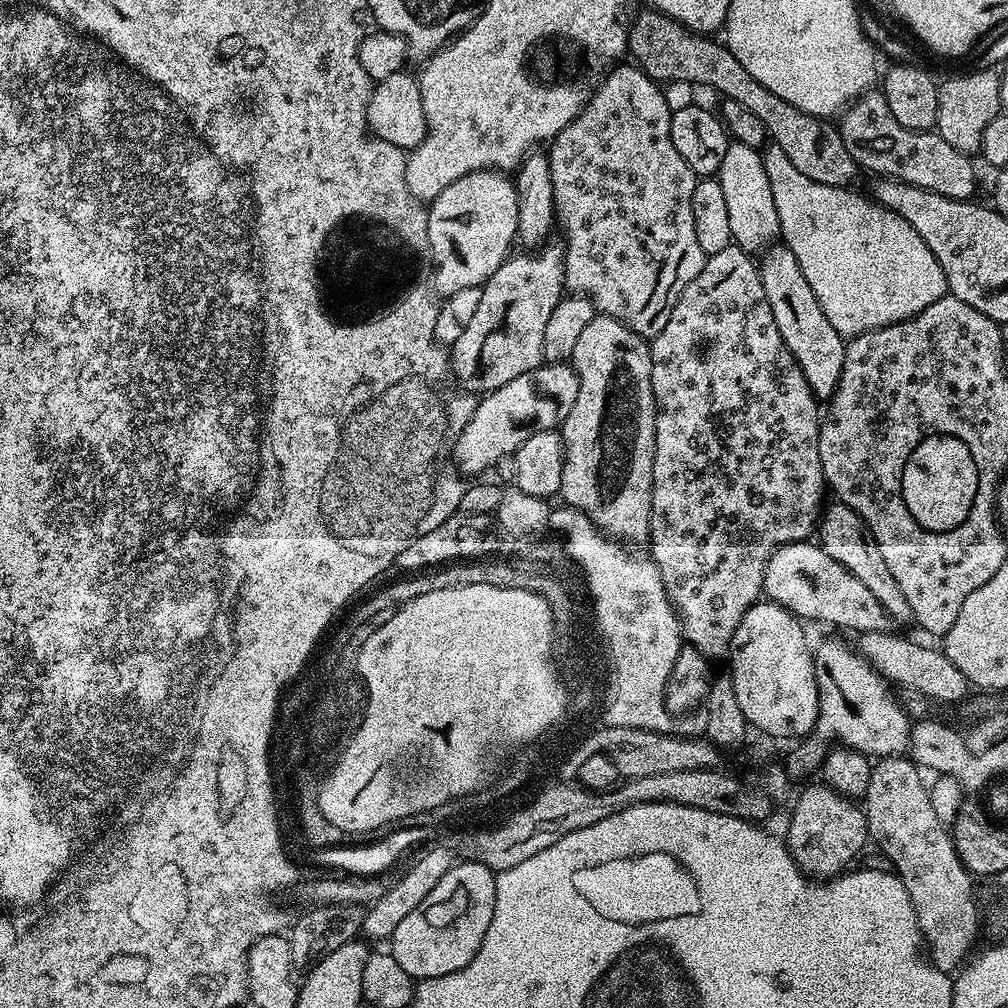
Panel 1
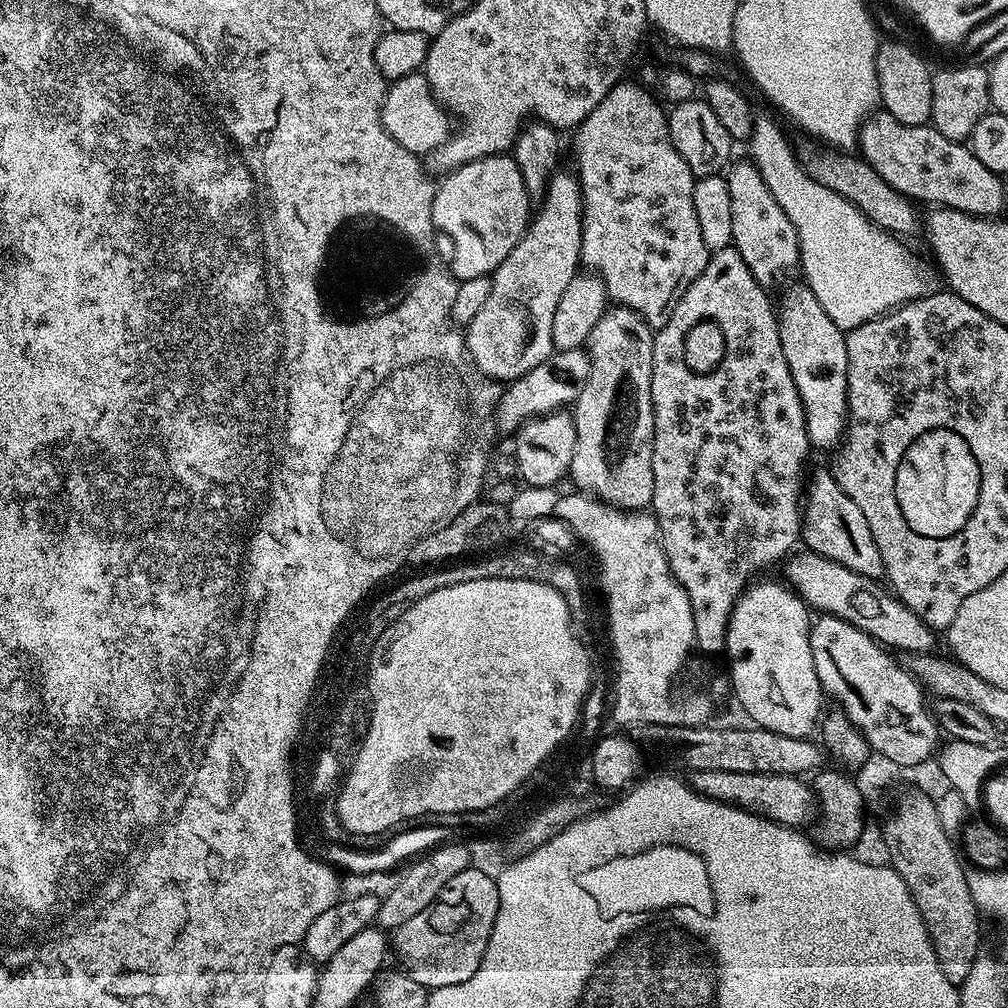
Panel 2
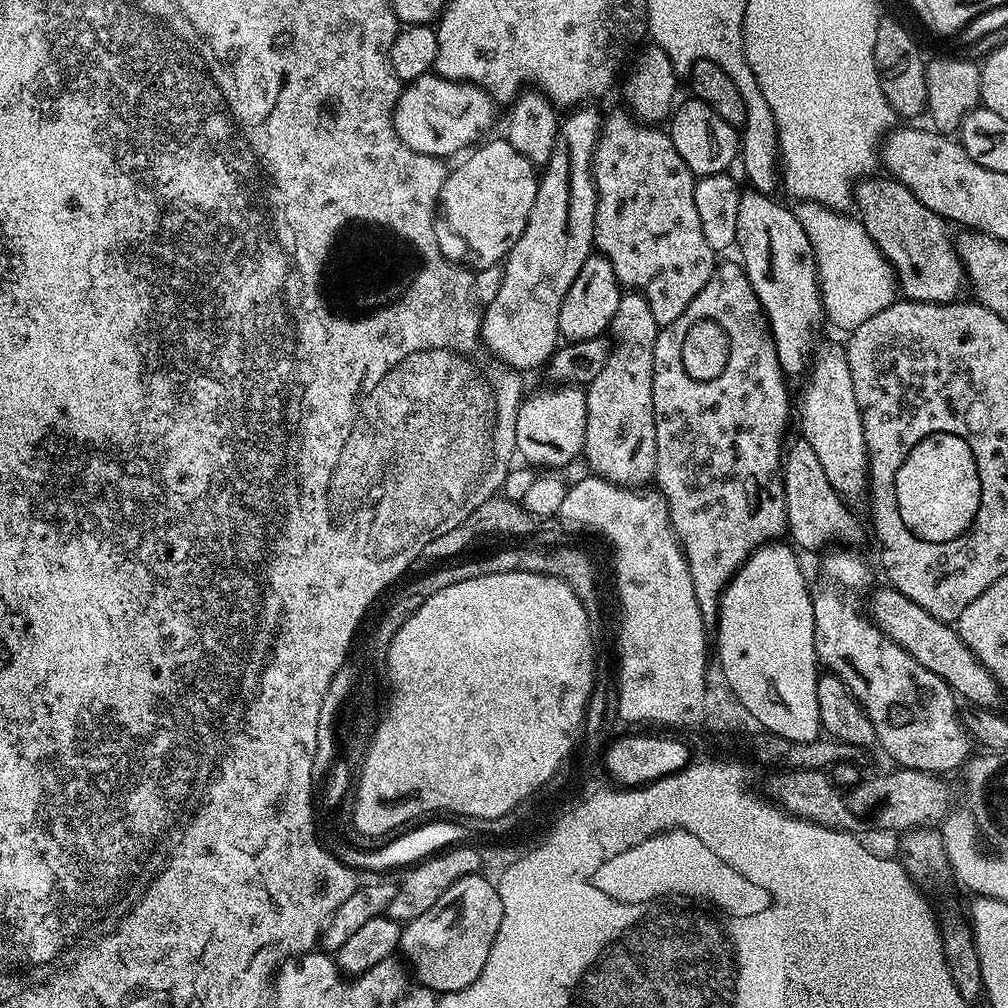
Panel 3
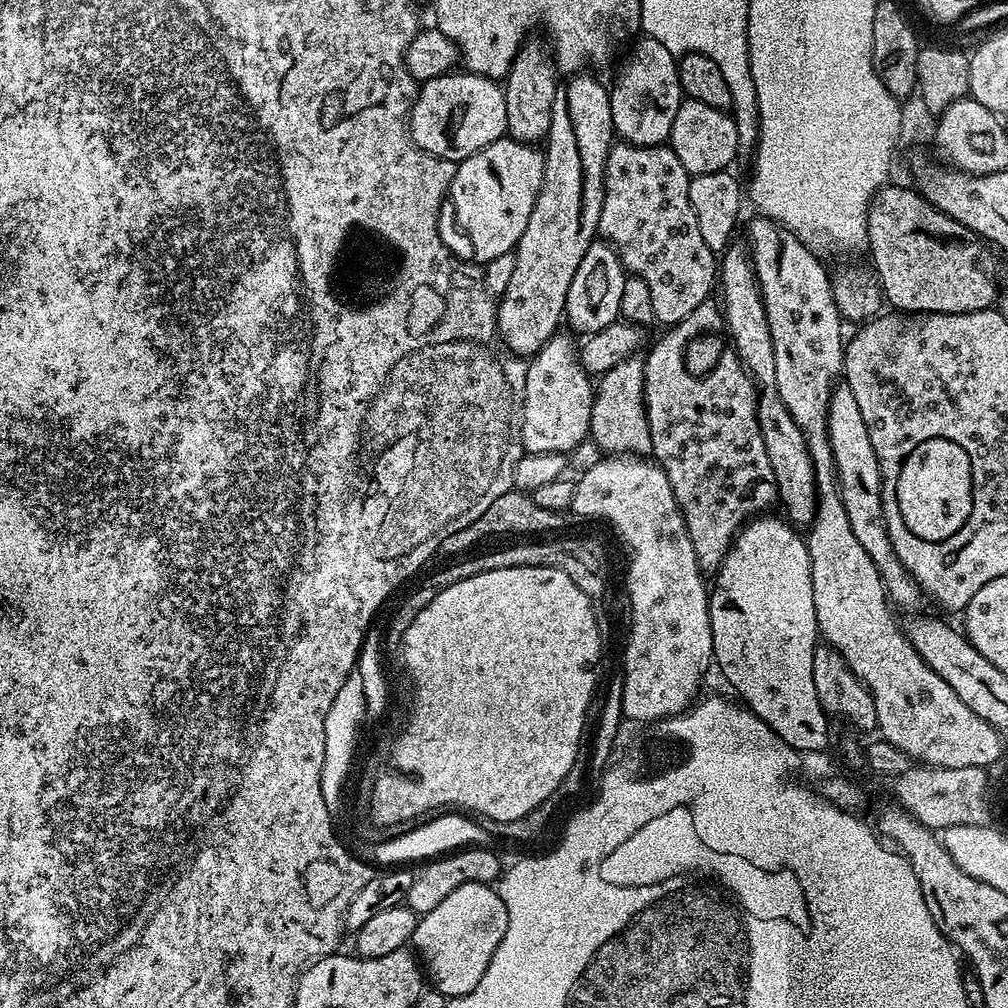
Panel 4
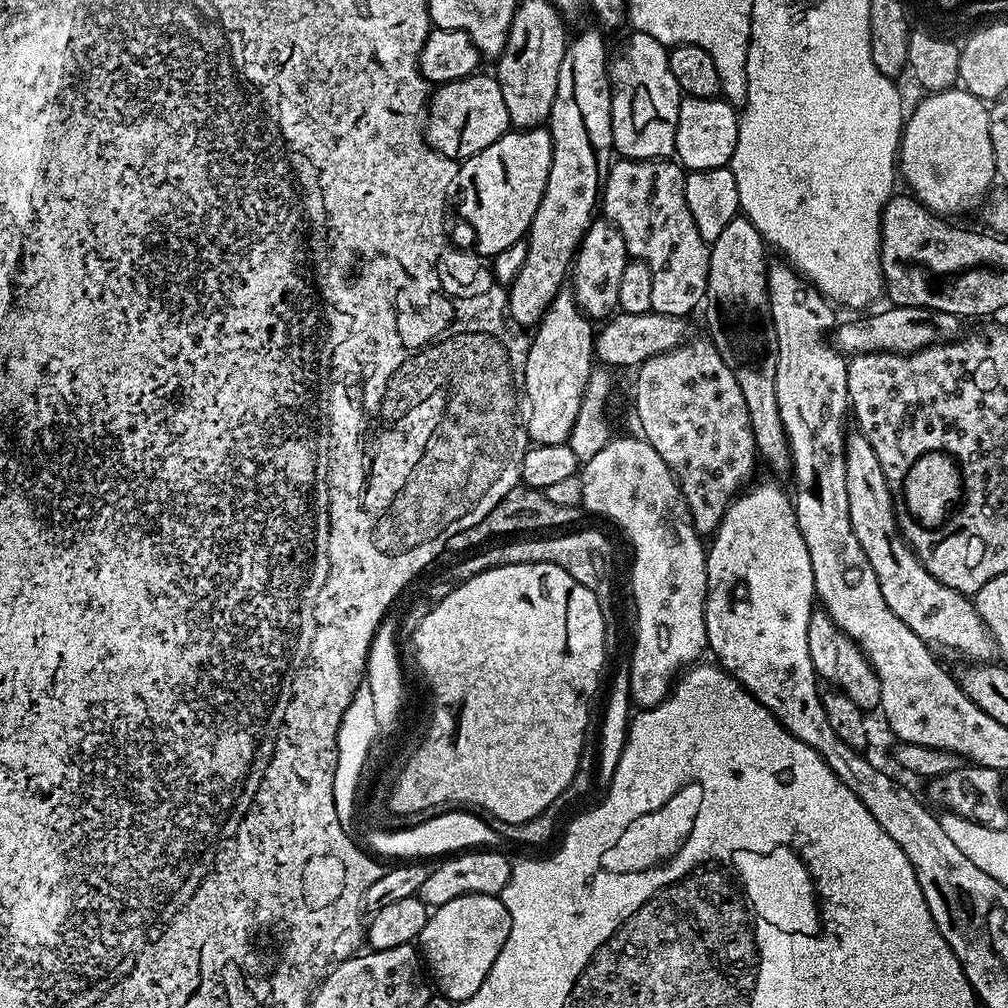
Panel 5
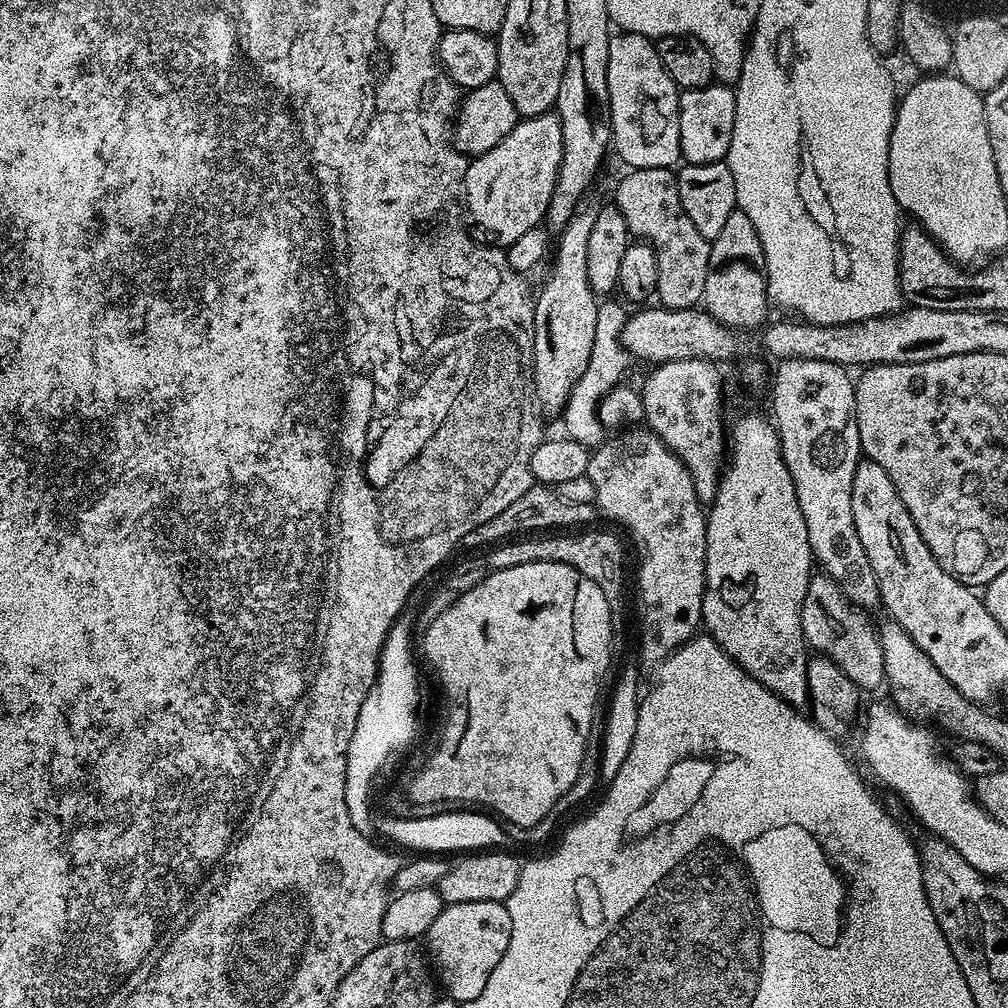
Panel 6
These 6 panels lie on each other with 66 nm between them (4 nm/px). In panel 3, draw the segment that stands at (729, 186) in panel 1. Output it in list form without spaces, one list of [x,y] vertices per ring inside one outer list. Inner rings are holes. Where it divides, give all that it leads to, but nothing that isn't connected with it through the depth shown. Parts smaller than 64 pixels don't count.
[[[741,191],[735,247],[740,248],[739,263],[768,321],[780,369],[785,377],[803,377],[817,343],[816,327],[823,325],[826,317],[820,300],[820,279],[816,277],[816,259],[802,222],[798,222],[791,207],[783,208],[763,191]]]

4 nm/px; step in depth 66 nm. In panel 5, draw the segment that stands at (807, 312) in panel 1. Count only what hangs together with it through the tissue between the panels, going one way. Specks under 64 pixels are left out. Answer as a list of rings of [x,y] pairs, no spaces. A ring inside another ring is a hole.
[[[856,430],[847,437],[844,453],[846,454],[846,498],[850,502],[850,526],[854,526],[854,535],[858,537],[858,543],[862,551],[866,553],[866,562],[874,569],[874,575],[878,578],[878,590],[882,590],[882,598],[886,598],[886,606],[918,634],[933,649],[945,648],[948,652],[961,652],[968,662],[988,662],[997,655],[996,644],[992,641],[992,635],[987,626],[982,622],[975,603],[961,592],[950,590],[942,586],[922,566],[922,562],[916,557],[916,551],[908,547],[900,528],[896,524],[896,503],[892,500],[892,491],[888,488],[886,474],[882,474],[882,466],[878,463],[878,454],[874,454],[874,446],[866,442],[866,438]]]

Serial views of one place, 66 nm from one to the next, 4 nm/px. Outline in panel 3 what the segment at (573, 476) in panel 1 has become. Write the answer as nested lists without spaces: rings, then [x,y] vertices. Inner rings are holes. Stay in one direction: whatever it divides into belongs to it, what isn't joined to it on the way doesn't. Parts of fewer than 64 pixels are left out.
[[[631,290],[625,291],[618,302],[618,310],[614,310],[614,318],[610,329],[610,340],[614,347],[609,351],[606,366],[602,366],[602,374],[598,374],[598,378],[594,378],[592,383],[587,385],[584,394],[586,398],[586,438],[584,439],[583,459],[587,460],[589,469],[595,475],[601,476],[603,480],[609,480],[611,484],[620,484],[623,488],[639,489],[644,486],[640,484],[646,483],[647,480],[649,483],[656,474],[656,435],[654,434],[654,410],[652,409],[654,406],[654,398],[652,397],[652,363],[654,362],[654,342],[656,341],[657,331],[658,325],[654,322],[654,314],[650,310],[644,295]]]

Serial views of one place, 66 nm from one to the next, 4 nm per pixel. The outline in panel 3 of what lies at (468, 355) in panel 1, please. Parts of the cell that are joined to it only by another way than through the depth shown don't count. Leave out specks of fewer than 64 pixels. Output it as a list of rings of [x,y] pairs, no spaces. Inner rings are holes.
[[[592,106],[577,107],[575,110],[569,111],[565,116],[568,117],[563,117],[560,120],[560,128],[556,132],[556,145],[547,164],[543,165],[542,175],[536,185],[536,201],[534,206],[530,206],[530,218],[526,218],[526,230],[522,234],[522,238],[518,238],[518,242],[514,242],[514,246],[503,261],[504,277],[502,278],[502,286],[498,290],[494,302],[490,302],[483,309],[480,318],[480,338],[484,341],[484,347],[497,360],[501,360],[503,364],[508,364],[517,370],[536,368],[540,363],[541,367],[545,362],[551,360],[553,352],[558,347],[558,341],[561,339],[558,330],[558,310],[562,310],[562,298],[566,298],[566,290],[570,290],[570,282],[574,282],[574,278],[578,278],[578,270],[582,270],[582,262],[586,262],[586,258],[593,255],[594,252],[592,239],[594,238],[594,218],[596,217],[596,183],[592,181],[592,151],[596,148],[597,138],[600,137],[602,116],[601,113],[596,113]]]

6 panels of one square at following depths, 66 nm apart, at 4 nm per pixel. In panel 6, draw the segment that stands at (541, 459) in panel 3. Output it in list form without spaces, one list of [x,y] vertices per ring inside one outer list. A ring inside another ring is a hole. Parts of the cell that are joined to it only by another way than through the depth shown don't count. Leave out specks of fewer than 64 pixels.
[[[581,203],[570,222],[559,231],[560,245],[557,248],[555,245],[551,257],[552,273],[540,292],[538,288],[535,297],[530,384],[533,389],[536,387],[536,396],[541,404],[539,407],[556,414],[563,413],[574,382],[582,378],[582,370],[586,370],[586,362],[590,362],[594,326],[598,326],[598,296],[590,286],[590,278],[586,278],[586,245],[590,242],[594,218],[598,218],[601,205],[588,203]]]

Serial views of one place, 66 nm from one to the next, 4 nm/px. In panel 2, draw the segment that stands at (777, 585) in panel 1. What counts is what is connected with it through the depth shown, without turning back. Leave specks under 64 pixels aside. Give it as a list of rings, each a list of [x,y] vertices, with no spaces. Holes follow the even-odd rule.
[[[807,550],[797,551],[787,564],[787,583],[809,609],[820,614],[837,616],[858,626],[858,630],[868,633],[889,650],[898,648],[906,654],[915,654],[932,652],[935,649],[937,633],[926,626],[926,622],[922,622],[922,618],[918,618],[918,614],[907,608],[883,583],[868,580],[836,560],[828,560]]]

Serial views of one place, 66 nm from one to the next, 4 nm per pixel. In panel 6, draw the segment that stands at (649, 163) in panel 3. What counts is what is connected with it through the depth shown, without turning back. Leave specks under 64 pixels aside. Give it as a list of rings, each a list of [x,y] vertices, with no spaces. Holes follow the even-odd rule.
[[[634,168],[625,173],[616,188],[614,203],[622,218],[626,218],[629,233],[656,251],[658,282],[655,299],[665,308],[697,307],[704,299],[712,246],[698,234],[694,222],[690,222],[686,210],[682,210],[676,172],[672,168]]]

